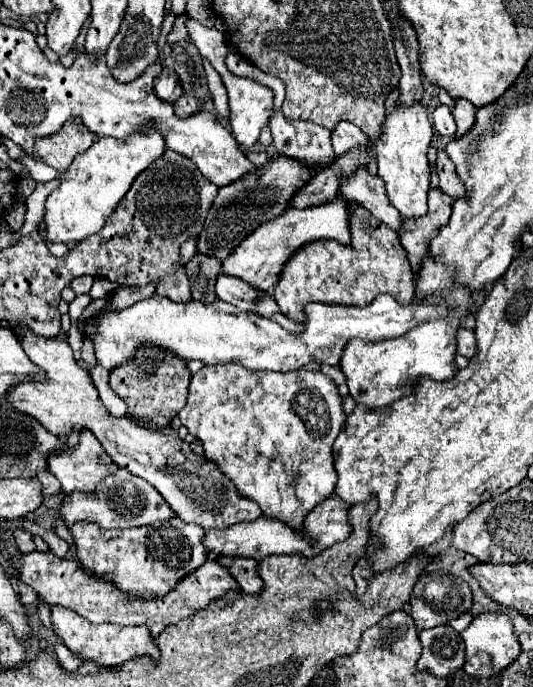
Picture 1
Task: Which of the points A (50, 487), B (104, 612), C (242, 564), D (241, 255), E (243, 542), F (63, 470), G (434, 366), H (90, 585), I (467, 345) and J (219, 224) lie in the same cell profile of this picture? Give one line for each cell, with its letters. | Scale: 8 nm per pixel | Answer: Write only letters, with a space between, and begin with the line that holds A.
A
B H
C
D
E
F
G
I
J

